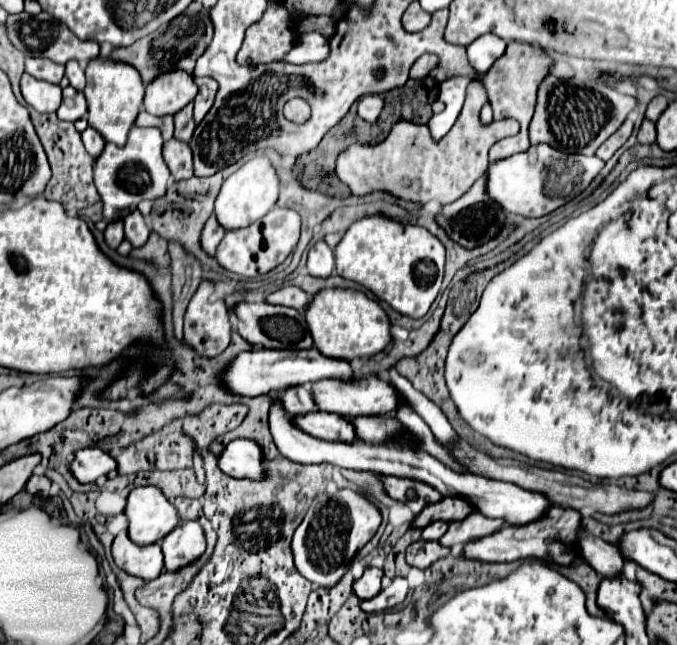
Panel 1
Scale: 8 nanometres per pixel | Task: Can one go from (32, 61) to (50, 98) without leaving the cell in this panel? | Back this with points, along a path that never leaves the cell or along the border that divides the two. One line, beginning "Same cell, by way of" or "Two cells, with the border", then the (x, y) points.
Two cells, with the border (25, 73), (30, 74), (31, 76), (38, 78), (39, 80), (44, 80), (59, 85)

